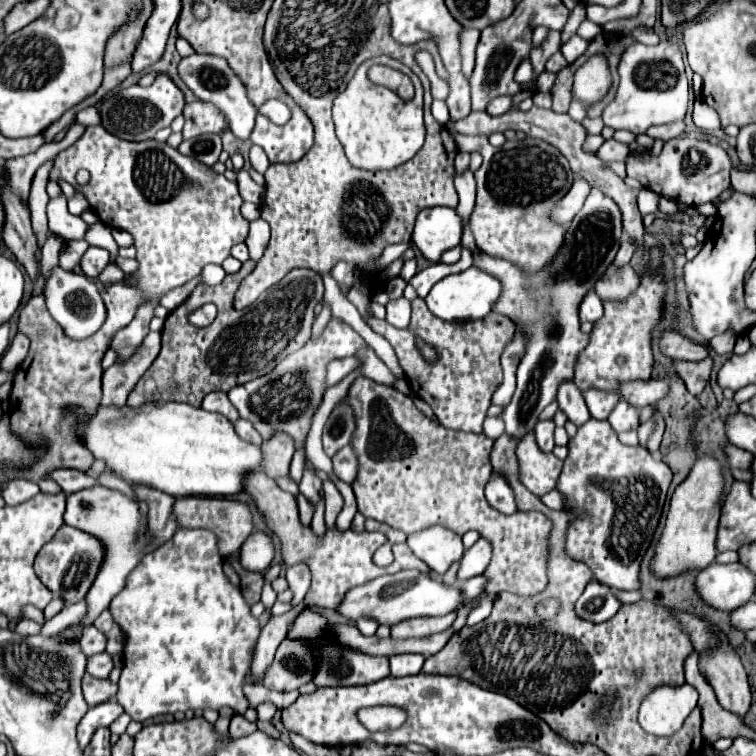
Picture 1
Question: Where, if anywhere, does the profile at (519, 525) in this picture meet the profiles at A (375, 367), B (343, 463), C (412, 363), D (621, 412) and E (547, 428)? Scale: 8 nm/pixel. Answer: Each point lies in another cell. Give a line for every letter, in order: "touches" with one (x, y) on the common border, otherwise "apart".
A: touches (376, 381)
B: touches (356, 462)
C: touches (460, 430)
D: apart
E: apart

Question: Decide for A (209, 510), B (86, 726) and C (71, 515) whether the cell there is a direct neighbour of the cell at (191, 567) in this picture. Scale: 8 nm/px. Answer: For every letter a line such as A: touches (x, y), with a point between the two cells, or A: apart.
A: touches (208, 531)
B: touches (120, 704)
C: touches (125, 581)

